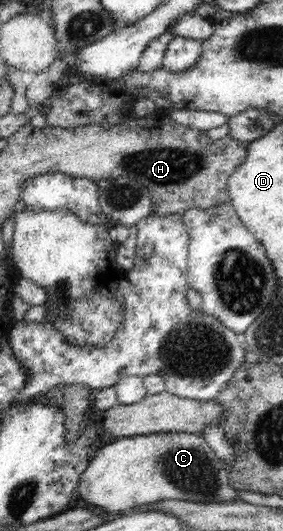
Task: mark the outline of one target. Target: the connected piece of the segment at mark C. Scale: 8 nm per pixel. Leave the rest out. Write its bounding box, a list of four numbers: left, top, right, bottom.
[77,432,241,515]

